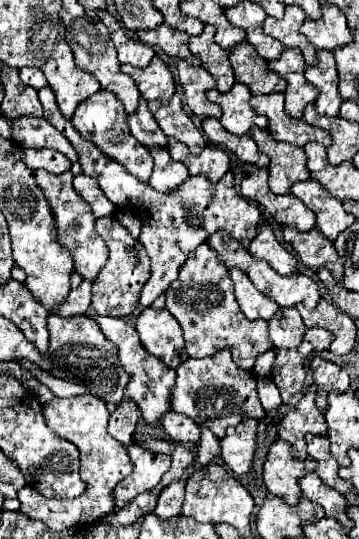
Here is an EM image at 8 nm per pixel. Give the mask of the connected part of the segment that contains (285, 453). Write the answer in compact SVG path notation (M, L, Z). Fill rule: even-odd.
M278 439L266 457L264 463L264 483L268 491L276 497L282 497L288 505L296 505L302 497L298 481L316 469L316 461L308 457L300 461L292 455L292 445Z

